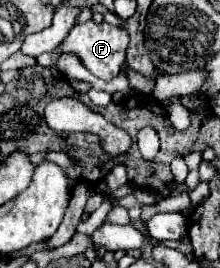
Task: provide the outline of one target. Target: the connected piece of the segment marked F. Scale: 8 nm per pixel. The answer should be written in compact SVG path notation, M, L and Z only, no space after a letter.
M88 20L86 24L74 26L72 32L68 34L68 38L64 40L64 44L60 48L56 48L56 52L74 52L94 76L98 76L102 80L112 80L118 76L120 66L124 64L126 48L128 48L128 34L122 28L110 26L106 22L96 24L96 22Z

